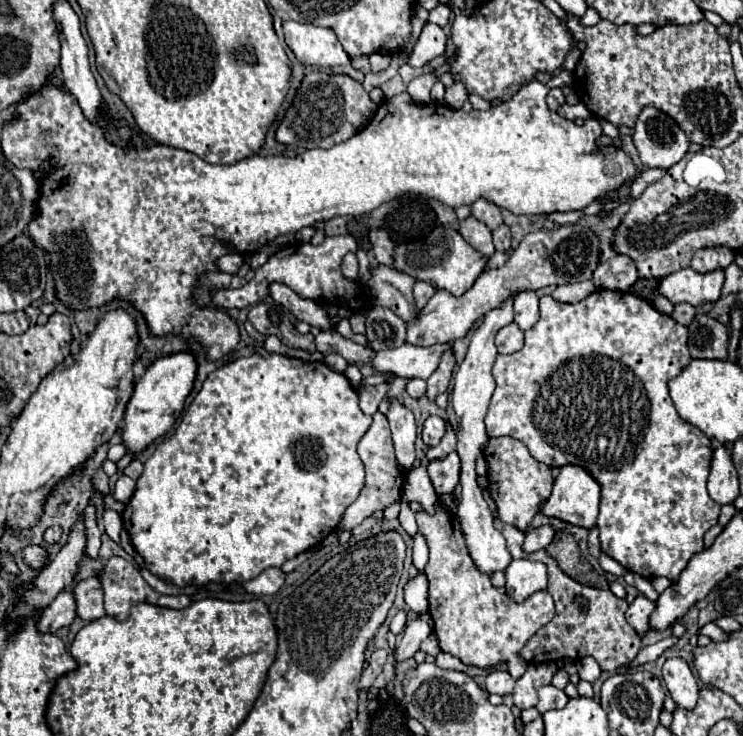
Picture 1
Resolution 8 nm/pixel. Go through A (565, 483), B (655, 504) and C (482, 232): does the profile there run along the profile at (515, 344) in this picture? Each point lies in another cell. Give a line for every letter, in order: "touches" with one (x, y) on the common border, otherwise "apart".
A: apart
B: touches (516, 350)
C: apart

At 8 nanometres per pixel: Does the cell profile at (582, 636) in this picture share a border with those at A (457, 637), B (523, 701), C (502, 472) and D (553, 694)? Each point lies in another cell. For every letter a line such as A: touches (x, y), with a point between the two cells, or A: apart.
A: touches (538, 628)
B: touches (542, 662)
C: touches (510, 524)
D: apart

